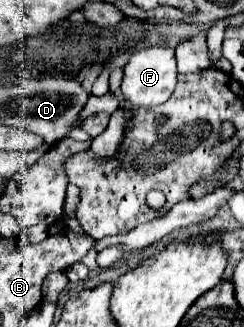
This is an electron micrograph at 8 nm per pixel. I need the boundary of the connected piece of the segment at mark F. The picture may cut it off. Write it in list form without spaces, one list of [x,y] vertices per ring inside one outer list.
[[[147,47],[141,51],[135,51],[125,65],[123,71],[123,83],[121,91],[127,103],[133,107],[155,107],[165,103],[177,83],[177,67],[175,67],[175,51],[169,47]]]

